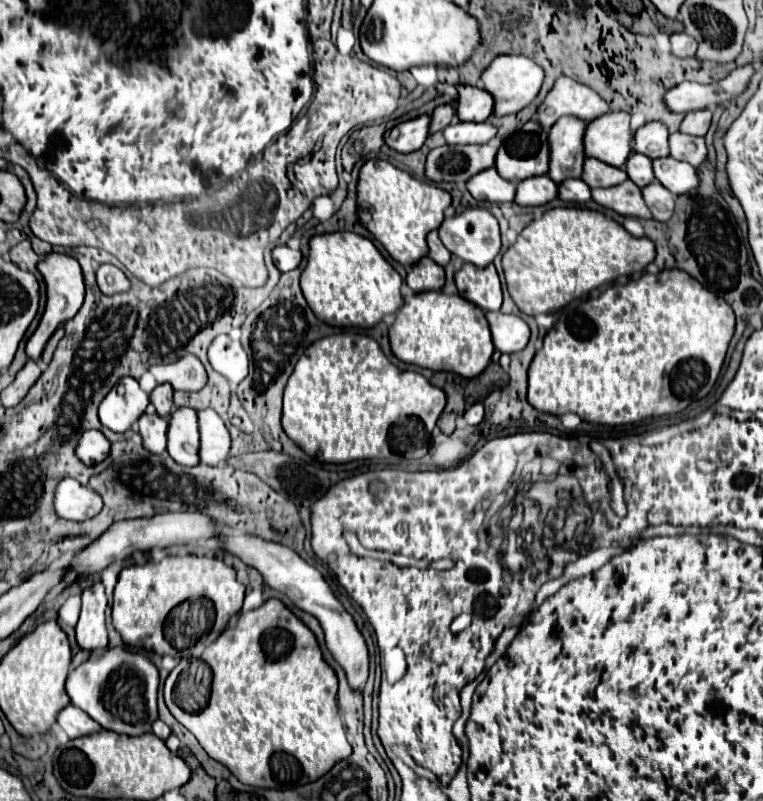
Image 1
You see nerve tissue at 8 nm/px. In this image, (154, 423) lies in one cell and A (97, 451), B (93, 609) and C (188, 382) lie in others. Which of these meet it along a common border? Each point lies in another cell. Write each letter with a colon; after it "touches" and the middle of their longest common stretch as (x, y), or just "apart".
A: apart
B: apart
C: apart

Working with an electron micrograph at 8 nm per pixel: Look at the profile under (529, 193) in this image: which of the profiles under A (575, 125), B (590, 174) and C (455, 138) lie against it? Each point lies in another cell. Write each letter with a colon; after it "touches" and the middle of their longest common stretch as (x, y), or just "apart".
A: touches (551, 179)
B: apart
C: apart

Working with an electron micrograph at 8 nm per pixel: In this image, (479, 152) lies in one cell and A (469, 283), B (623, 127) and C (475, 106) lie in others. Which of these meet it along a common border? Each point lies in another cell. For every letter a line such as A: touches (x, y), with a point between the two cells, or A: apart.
A: apart
B: apart
C: apart

